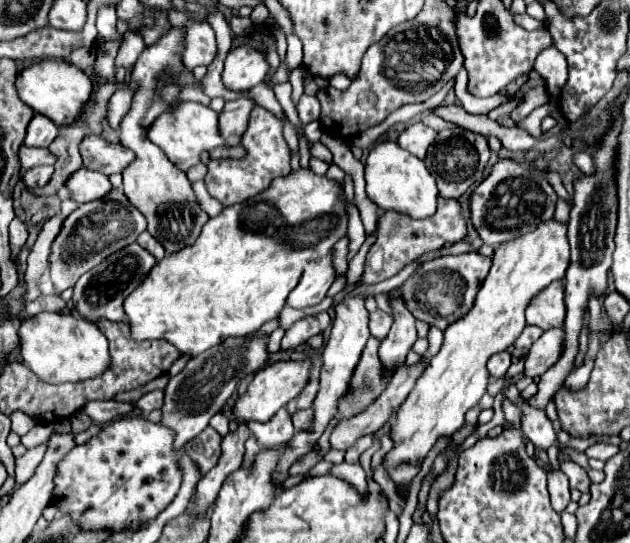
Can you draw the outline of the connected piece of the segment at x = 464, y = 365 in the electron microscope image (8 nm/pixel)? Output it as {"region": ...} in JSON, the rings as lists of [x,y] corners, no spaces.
{"region":[[[556,220],[542,222],[534,232],[504,242],[494,250],[492,268],[476,294],[474,306],[464,318],[444,330],[440,352],[430,360],[422,376],[416,380],[416,386],[398,408],[398,420],[392,428],[394,448],[382,464],[386,470],[404,460],[422,462],[438,436],[450,436],[464,426],[464,414],[476,406],[486,392],[490,378],[486,370],[488,358],[514,344],[526,326],[526,304],[550,282],[564,280],[568,262],[570,248],[566,226]]]}

